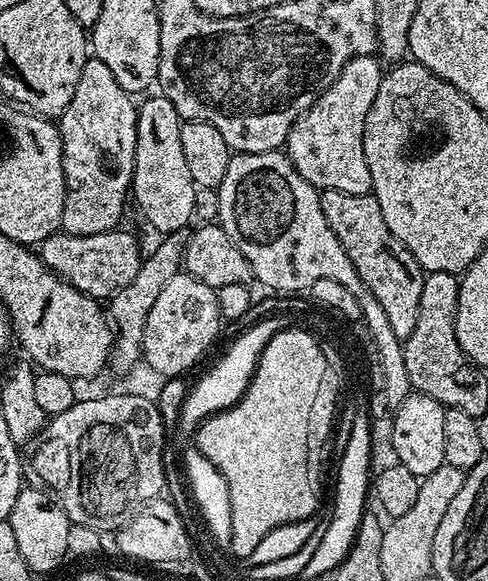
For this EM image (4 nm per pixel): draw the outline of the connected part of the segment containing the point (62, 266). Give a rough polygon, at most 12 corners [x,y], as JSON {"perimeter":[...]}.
{"perimeter":[[125,229],[46,237],[40,260],[107,301],[142,262]]}

